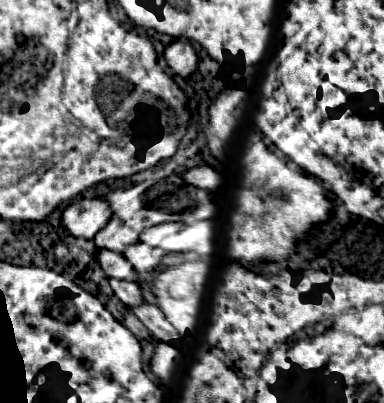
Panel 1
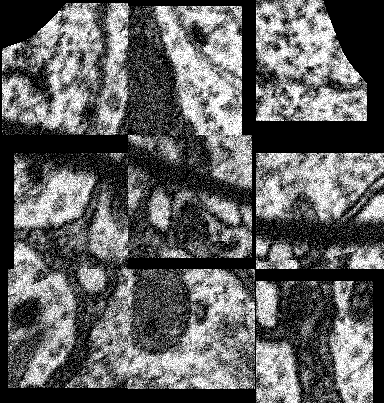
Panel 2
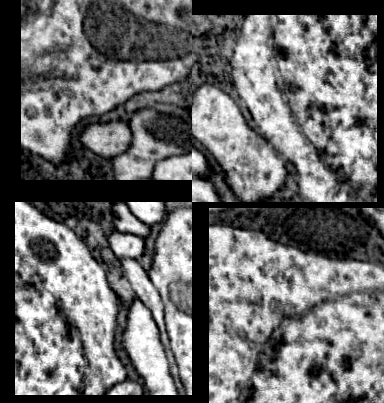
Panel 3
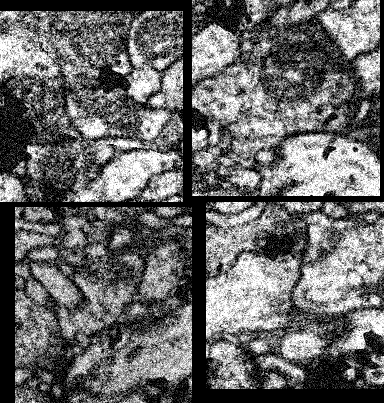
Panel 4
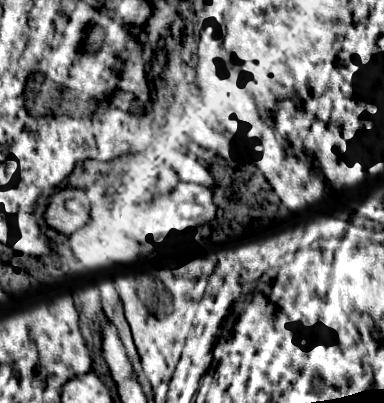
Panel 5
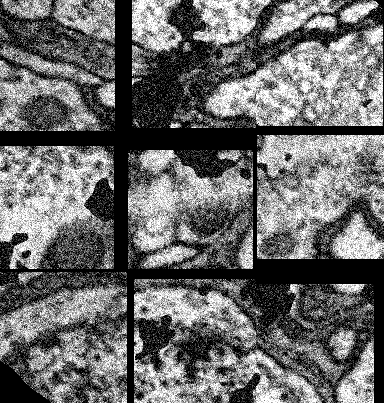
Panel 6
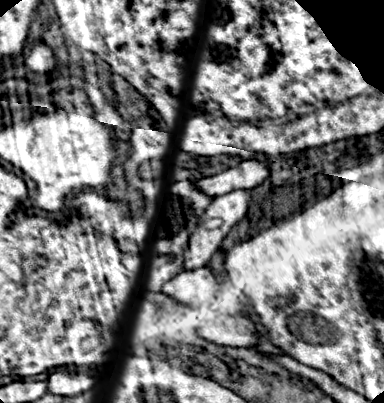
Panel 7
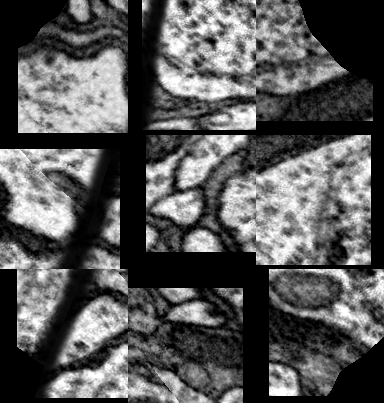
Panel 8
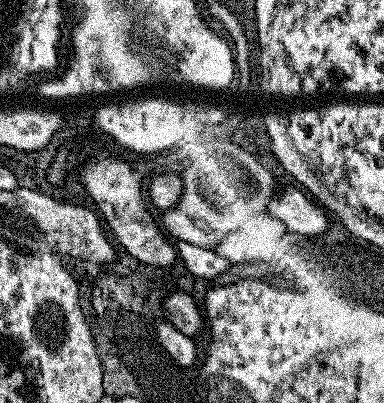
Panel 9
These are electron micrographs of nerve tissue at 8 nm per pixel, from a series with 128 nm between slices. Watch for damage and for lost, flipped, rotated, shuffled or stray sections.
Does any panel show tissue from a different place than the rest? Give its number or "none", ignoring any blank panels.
4

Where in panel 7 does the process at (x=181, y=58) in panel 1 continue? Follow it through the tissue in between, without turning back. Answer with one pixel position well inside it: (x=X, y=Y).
(x=41, y=62)

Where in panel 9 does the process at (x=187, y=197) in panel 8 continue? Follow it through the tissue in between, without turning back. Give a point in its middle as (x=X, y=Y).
(x=199, y=262)

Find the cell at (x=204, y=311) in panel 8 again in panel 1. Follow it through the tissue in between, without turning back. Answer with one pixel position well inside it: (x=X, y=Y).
(x=129, y=293)

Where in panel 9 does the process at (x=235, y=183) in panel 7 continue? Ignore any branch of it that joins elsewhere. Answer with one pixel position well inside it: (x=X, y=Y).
(x=301, y=216)

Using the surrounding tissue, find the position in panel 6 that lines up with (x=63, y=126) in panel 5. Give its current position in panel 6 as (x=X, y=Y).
(x=317, y=169)

